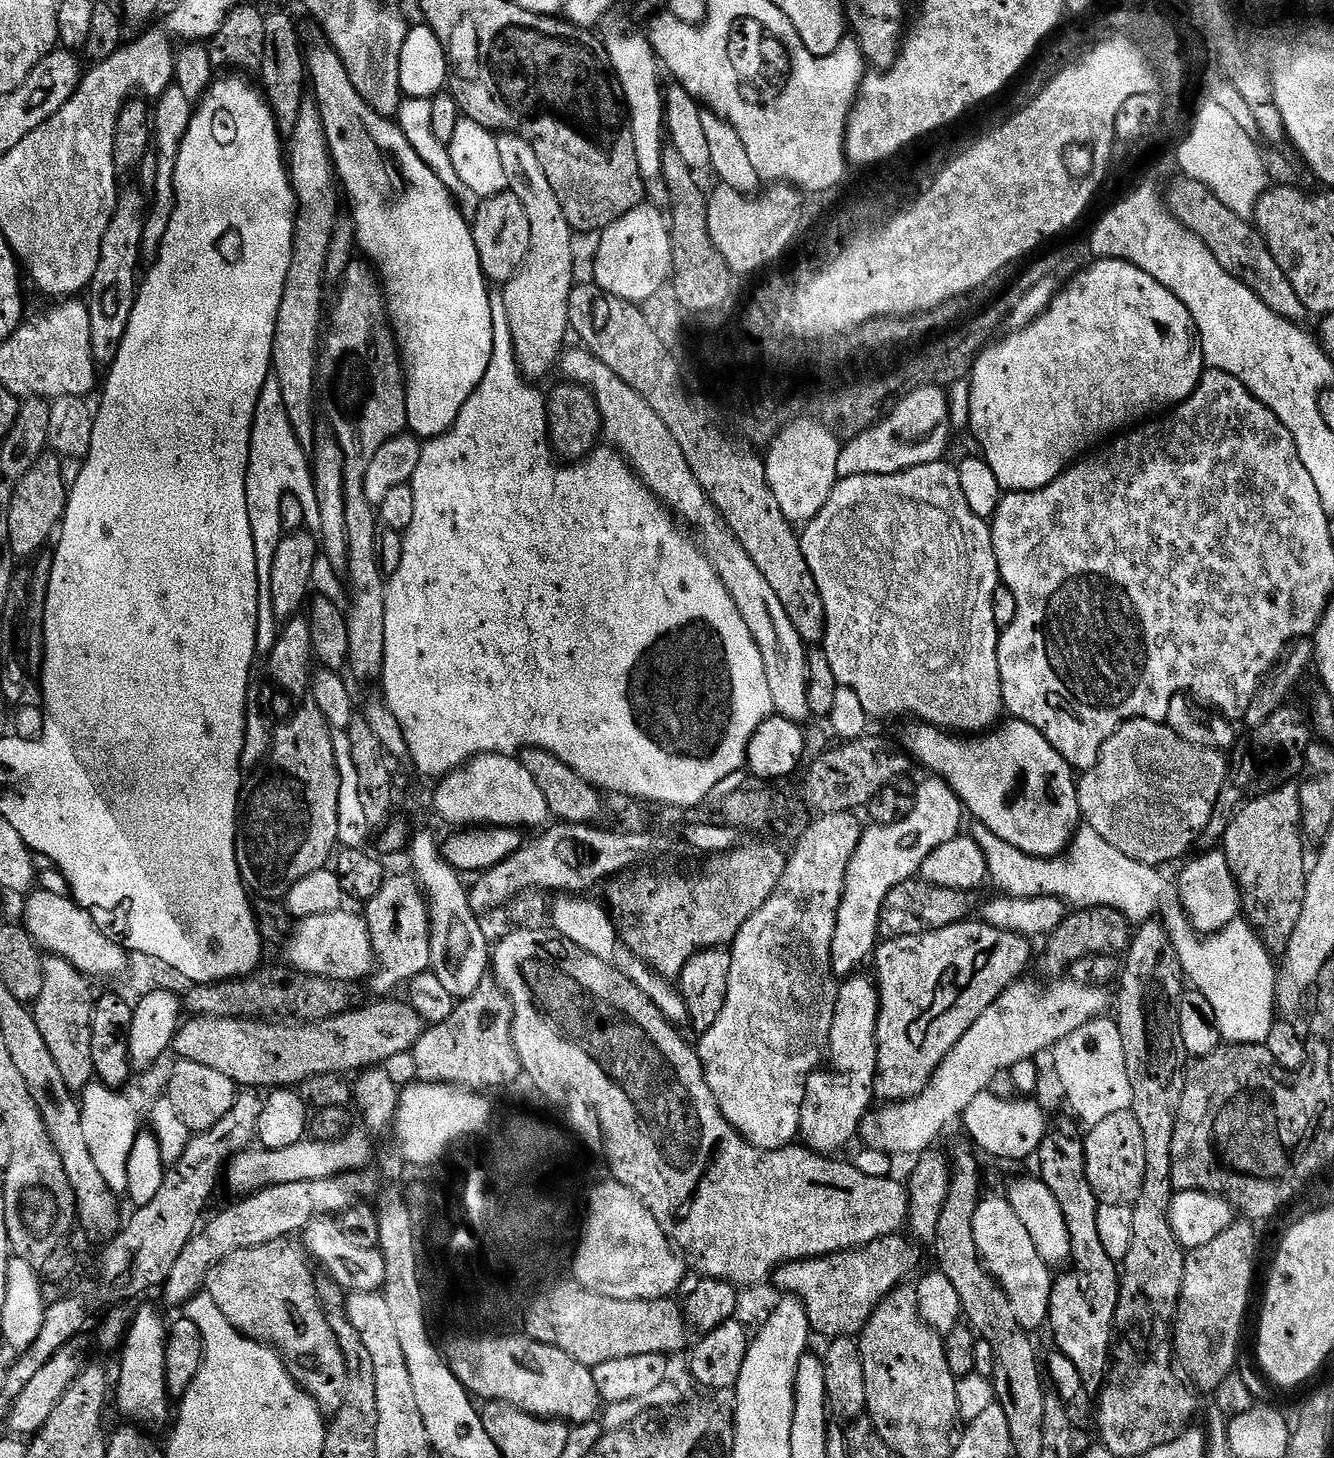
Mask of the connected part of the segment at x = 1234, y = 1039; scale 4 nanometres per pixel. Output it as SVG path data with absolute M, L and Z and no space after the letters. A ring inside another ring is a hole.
M973 823L970 835L978 842L986 858L988 880L996 883L1005 896L1038 898L1049 896L1064 901L1073 909L1113 908L1130 922L1153 919L1158 913L1164 928L1174 942L1184 967L1187 983L1201 992L1214 1009L1221 1041L1229 1044L1267 1044L1277 1015L1276 973L1273 953L1247 919L1234 918L1220 932L1204 934L1192 927L1175 883L1163 876L1159 867L1134 862L1114 850L1098 830L1087 826L1076 829L1071 844L1059 856L1028 856L1022 850L1002 842L986 825Z

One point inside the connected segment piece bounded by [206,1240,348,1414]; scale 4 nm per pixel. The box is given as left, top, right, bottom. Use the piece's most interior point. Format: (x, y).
(268, 1293)

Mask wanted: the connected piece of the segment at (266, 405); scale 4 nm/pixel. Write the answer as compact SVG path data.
M269 374L266 378L266 386L262 386L256 417L252 423L250 458L246 474L246 506L250 510L250 530L254 530L254 546L258 554L260 613L256 654L260 658L267 658L272 653L278 635L274 602L270 600L270 570L274 566L274 553L278 551L278 546L286 535L282 528L281 501L282 496L287 492L297 495L304 505L315 505L316 487L312 481L309 453L298 442L298 434L290 424L290 414L286 412L286 402L282 400L282 389L278 386L278 378Z

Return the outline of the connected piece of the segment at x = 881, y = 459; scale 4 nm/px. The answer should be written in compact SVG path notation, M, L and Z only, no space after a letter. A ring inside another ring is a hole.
M934 385L922 386L904 392L897 400L900 401L893 406L888 417L884 416L878 423L841 447L837 468L839 479L885 476L945 459L944 451L948 448L948 439L954 435L947 391Z

